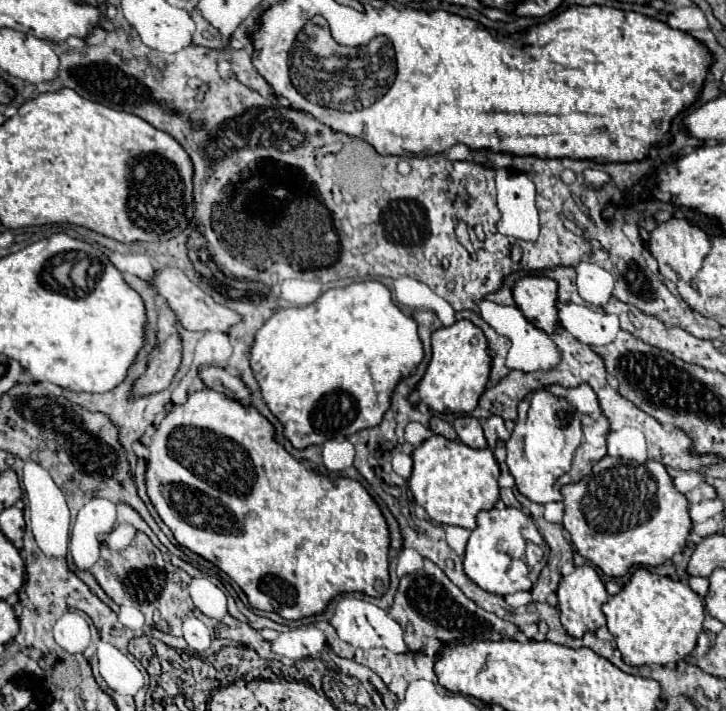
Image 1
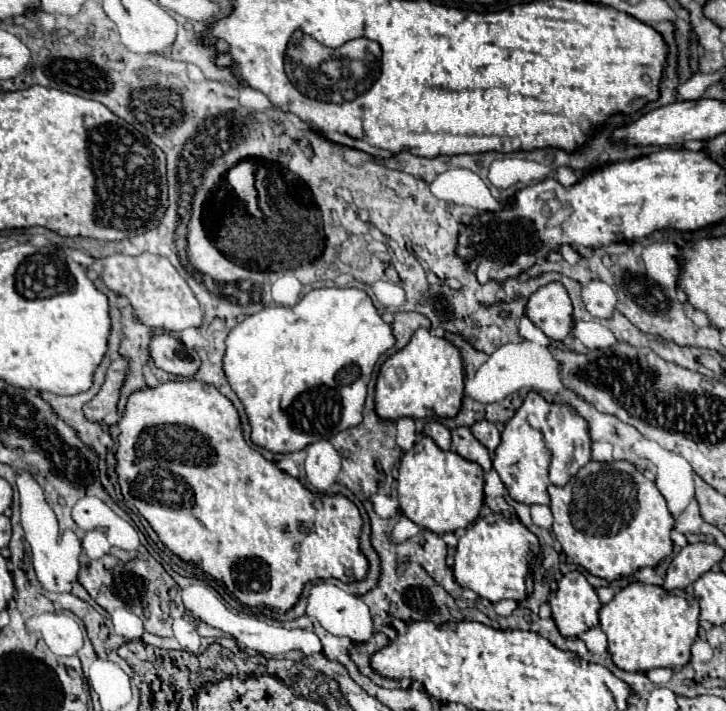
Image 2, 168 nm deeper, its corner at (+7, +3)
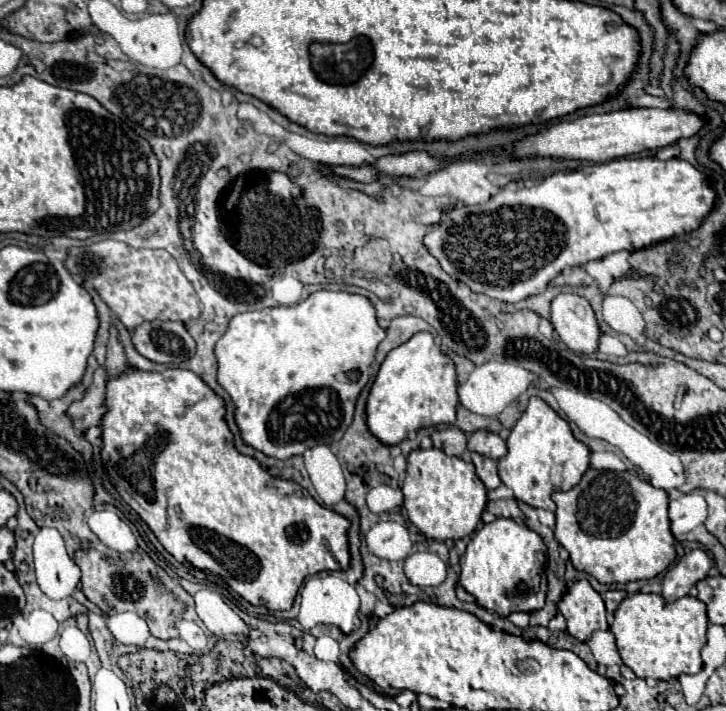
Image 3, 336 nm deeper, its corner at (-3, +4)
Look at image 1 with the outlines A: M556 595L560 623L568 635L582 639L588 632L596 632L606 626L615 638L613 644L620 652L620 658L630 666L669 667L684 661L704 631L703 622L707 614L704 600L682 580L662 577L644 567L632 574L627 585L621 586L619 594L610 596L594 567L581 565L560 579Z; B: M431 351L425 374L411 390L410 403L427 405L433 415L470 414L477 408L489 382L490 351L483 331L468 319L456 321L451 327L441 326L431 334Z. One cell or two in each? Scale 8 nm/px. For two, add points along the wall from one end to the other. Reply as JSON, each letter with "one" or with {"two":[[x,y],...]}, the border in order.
{"A":{"two":[[610,596],[601,607],[606,625]]},"B":"one"}

